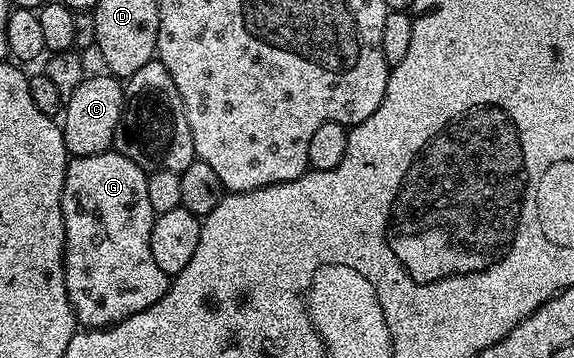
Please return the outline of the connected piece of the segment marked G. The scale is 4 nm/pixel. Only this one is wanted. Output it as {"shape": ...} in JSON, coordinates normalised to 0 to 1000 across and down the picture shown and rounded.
{"shape":[[[192,419],[179,430],[159,430],[157,436],[125,439],[110,497],[110,631],[113,634],[113,785],[117,788],[117,821],[127,858],[127,874],[134,880],[136,908],[143,919],[190,916],[197,905],[214,899],[228,888],[228,877],[242,877],[242,866],[256,866],[256,855],[270,855],[277,832],[287,830],[294,807],[298,777],[270,735],[263,709],[263,631],[270,595],[263,587],[263,561],[256,556],[256,486],[228,441],[221,441],[213,425]]]}

